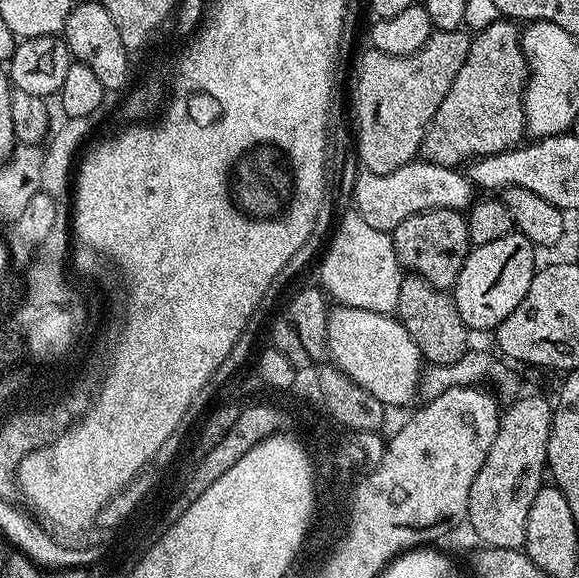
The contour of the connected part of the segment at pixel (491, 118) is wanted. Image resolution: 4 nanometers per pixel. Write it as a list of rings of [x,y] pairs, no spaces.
[[[500,19],[476,32],[464,66],[457,71],[448,94],[430,121],[420,156],[435,165],[458,168],[512,148],[526,132],[523,90],[528,76],[521,33],[512,20]]]

